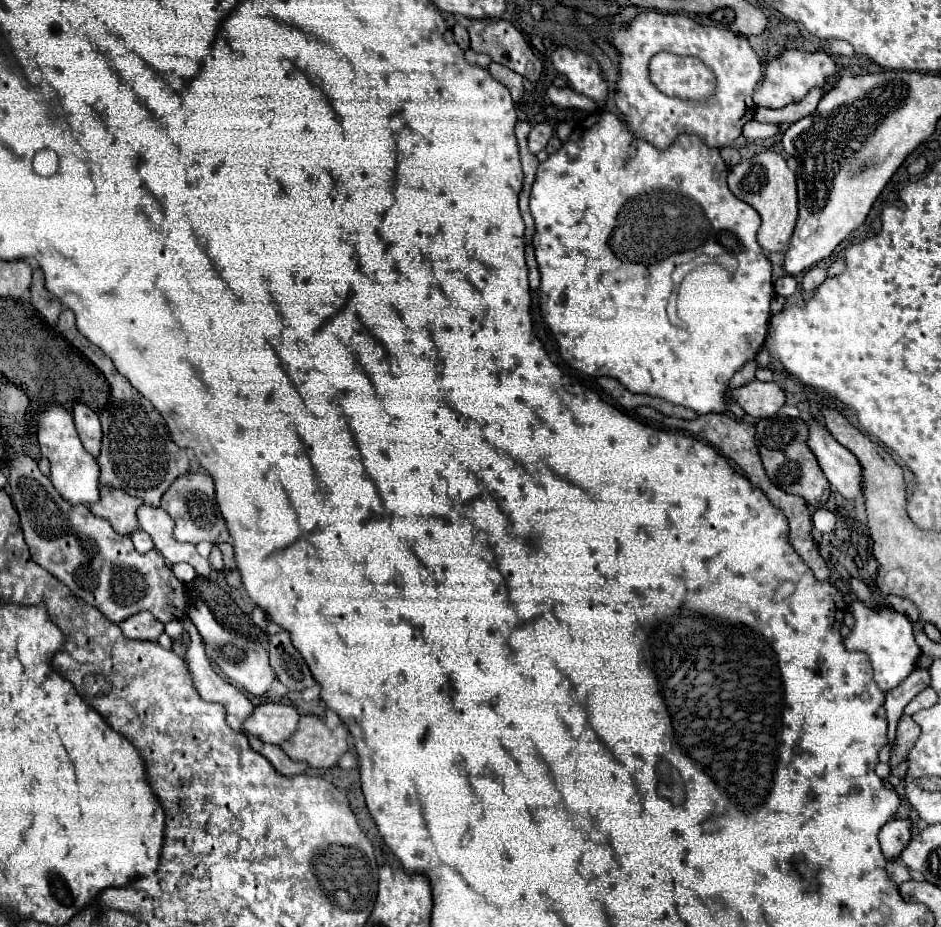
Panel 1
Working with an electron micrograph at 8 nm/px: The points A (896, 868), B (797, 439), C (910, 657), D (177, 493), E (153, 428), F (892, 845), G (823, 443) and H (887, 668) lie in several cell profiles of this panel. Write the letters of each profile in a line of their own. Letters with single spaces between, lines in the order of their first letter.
A
B
C H
D
E
F
G

